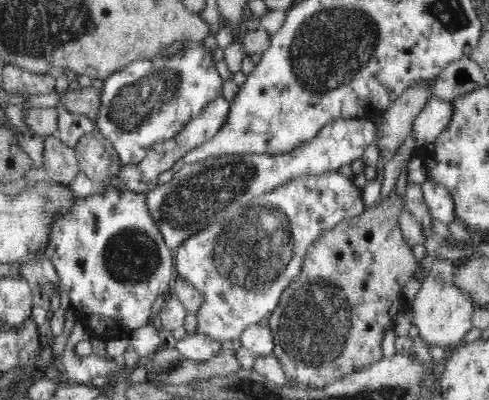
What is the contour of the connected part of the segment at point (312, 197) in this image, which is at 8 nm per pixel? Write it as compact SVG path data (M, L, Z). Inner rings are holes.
M340 170L298 175L283 186L253 199L246 207L232 209L220 222L207 225L183 240L174 252L175 270L179 278L197 288L204 297L200 310L196 312L197 332L221 344L240 339L248 325L259 323L274 312L284 288L300 274L308 246L324 230L360 215L366 210L364 206L361 190L354 185L353 178L344 176Z

